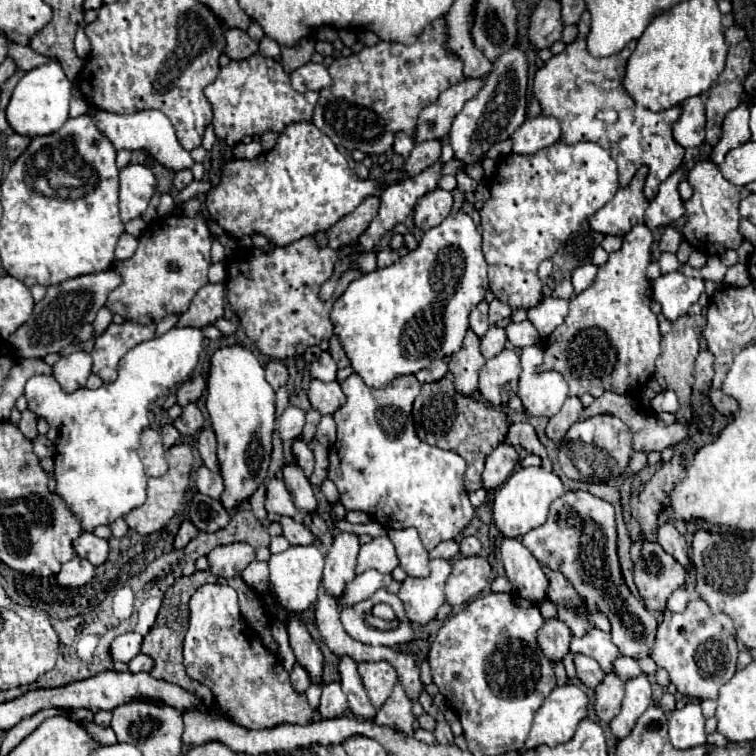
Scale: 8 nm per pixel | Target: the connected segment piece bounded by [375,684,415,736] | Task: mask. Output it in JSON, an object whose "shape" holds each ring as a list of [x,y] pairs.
{"shape":[[[397,684],[395,692],[377,710],[375,722],[379,726],[389,726],[405,736],[413,736],[413,720],[415,720],[415,716],[411,712],[411,700],[407,698],[401,684]]]}

